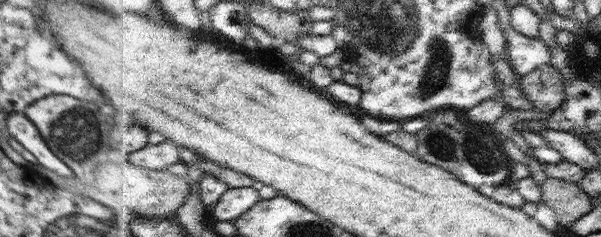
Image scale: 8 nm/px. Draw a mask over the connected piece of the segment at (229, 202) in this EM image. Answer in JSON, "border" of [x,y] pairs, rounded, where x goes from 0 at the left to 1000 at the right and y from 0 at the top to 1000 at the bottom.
{"border":[[[384,789],[358,865],[354,899],[363,928],[393,932],[436,844],[431,789]]]}

